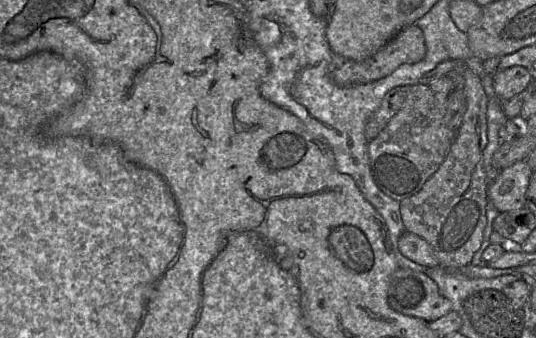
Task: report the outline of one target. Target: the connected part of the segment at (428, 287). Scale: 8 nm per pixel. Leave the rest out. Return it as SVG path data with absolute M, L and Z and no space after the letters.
M399 267L391 276L388 303L395 311L426 322L445 316L452 310L435 281L426 273Z

